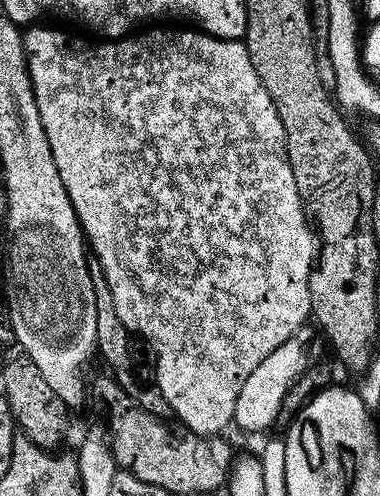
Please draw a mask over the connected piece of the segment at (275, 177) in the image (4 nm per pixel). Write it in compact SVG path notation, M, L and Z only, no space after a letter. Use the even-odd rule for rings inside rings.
M30 25L25 28L22 44L26 54L28 73L32 81L32 89L36 97L36 109L40 109L40 121L44 125L44 133L48 137L48 145L52 149L52 161L56 161L56 173L60 173L60 181L64 181L64 189L74 206L76 217L82 226L82 234L92 252L93 258L102 267L104 277L108 281L108 289L112 289L112 305L116 305L116 313L120 321L124 321L126 330L138 335L150 342L154 350L154 375L156 386L160 393L168 401L171 412L183 423L185 430L192 435L216 435L225 432L225 427L234 423L236 413L236 399L240 394L241 386L251 376L256 365L268 356L274 349L280 347L303 330L302 322L311 318L310 314L310 268L313 267L316 258L316 235L312 230L312 224L306 217L306 211L302 208L302 198L296 189L296 177L292 177L292 165L288 161L286 152L286 138L284 137L284 125L280 125L280 113L276 113L276 105L272 105L272 97L268 97L268 89L260 81L256 68L252 65L252 57L248 57L248 49L245 42L237 39L221 39L215 35L207 35L201 29L186 29L190 31L146 31L143 35L131 33L120 39L108 39L94 41L98 43L85 43L58 27L42 27L46 25Z

